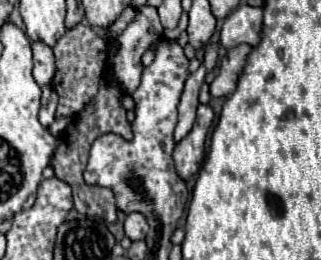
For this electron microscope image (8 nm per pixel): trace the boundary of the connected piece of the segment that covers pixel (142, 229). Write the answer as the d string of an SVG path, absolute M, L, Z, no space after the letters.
M128 214L124 222L124 230L130 240L144 240L148 234L148 222L146 218L142 218L142 214Z

